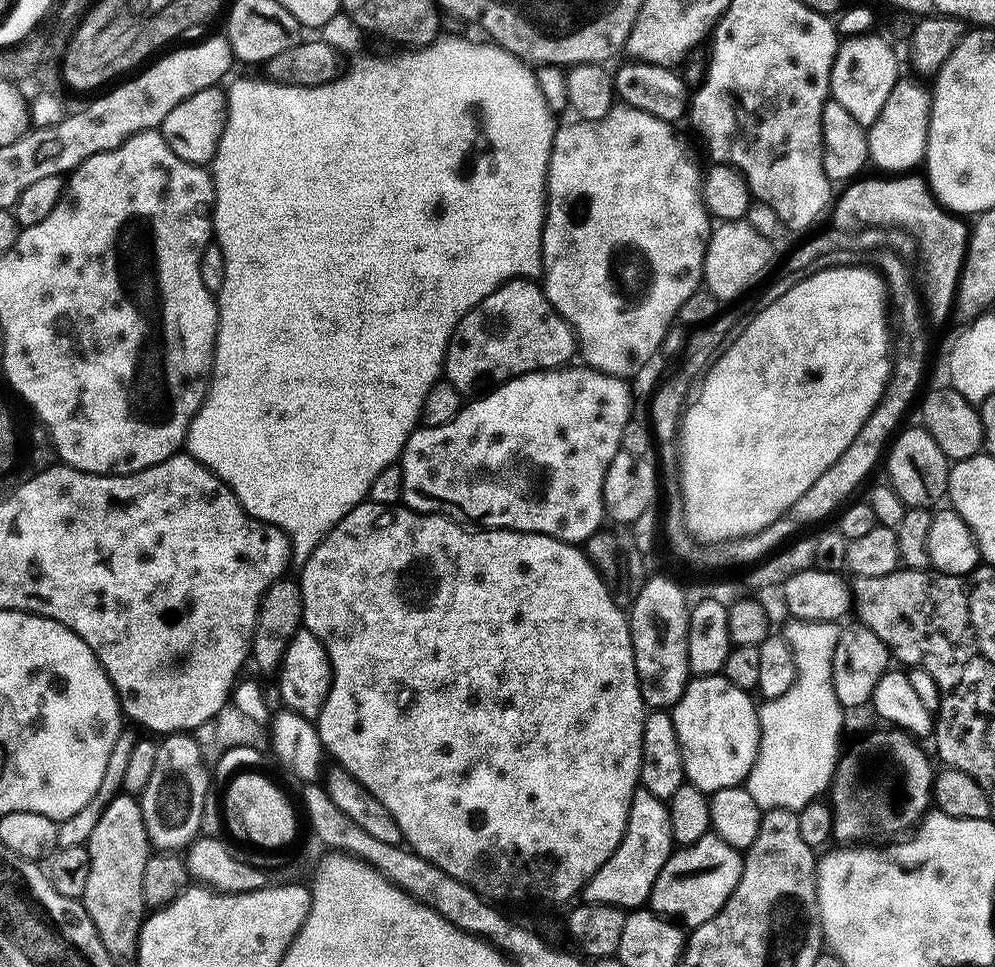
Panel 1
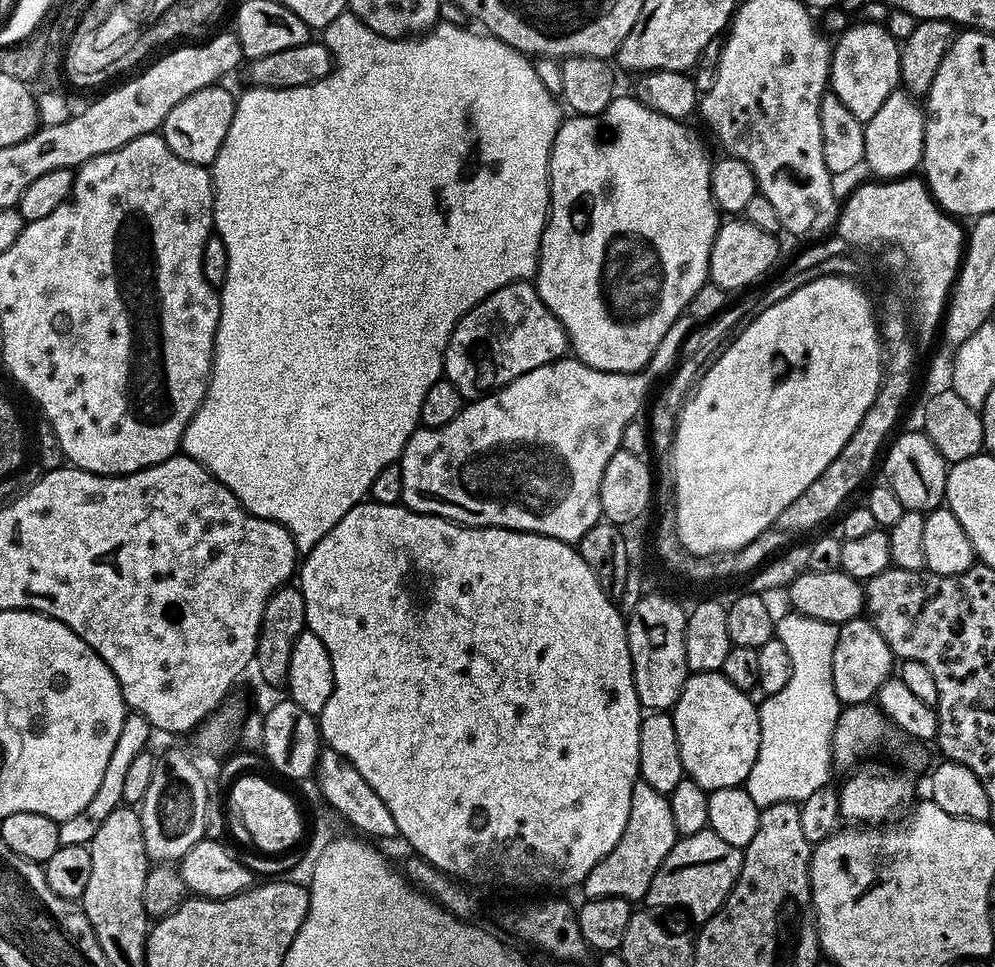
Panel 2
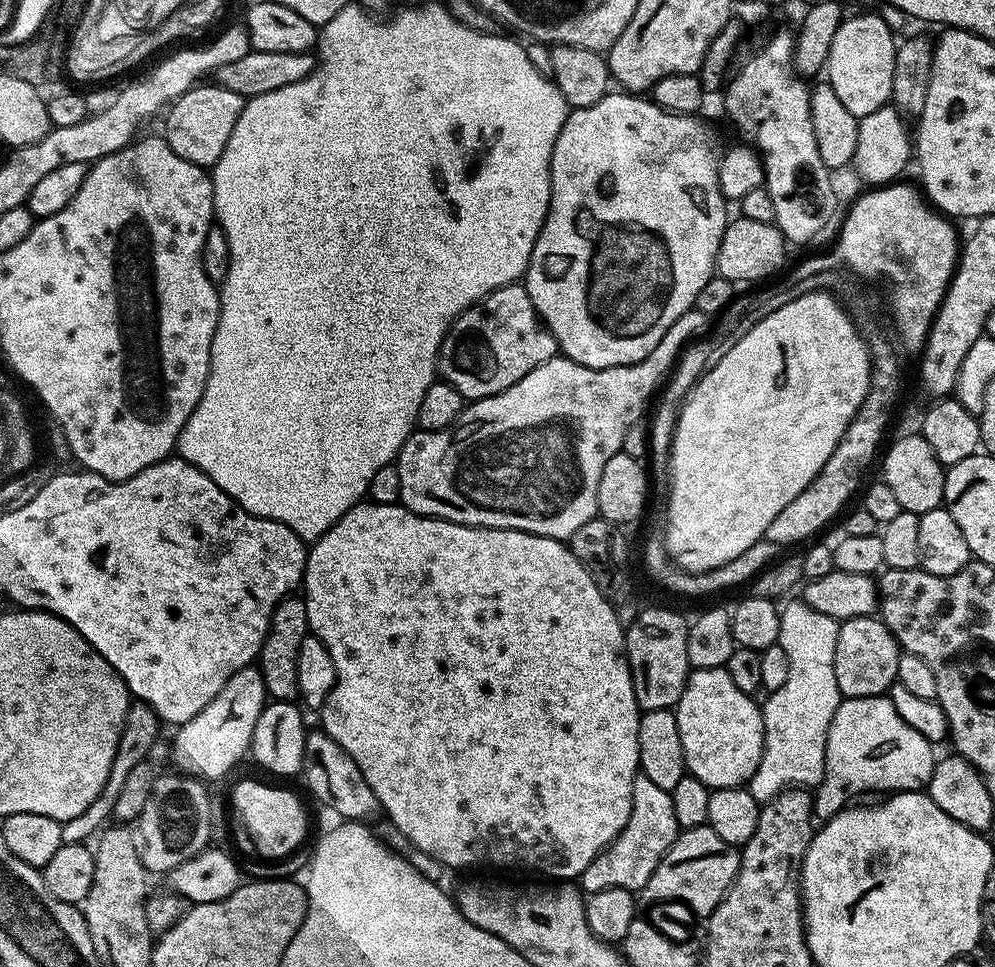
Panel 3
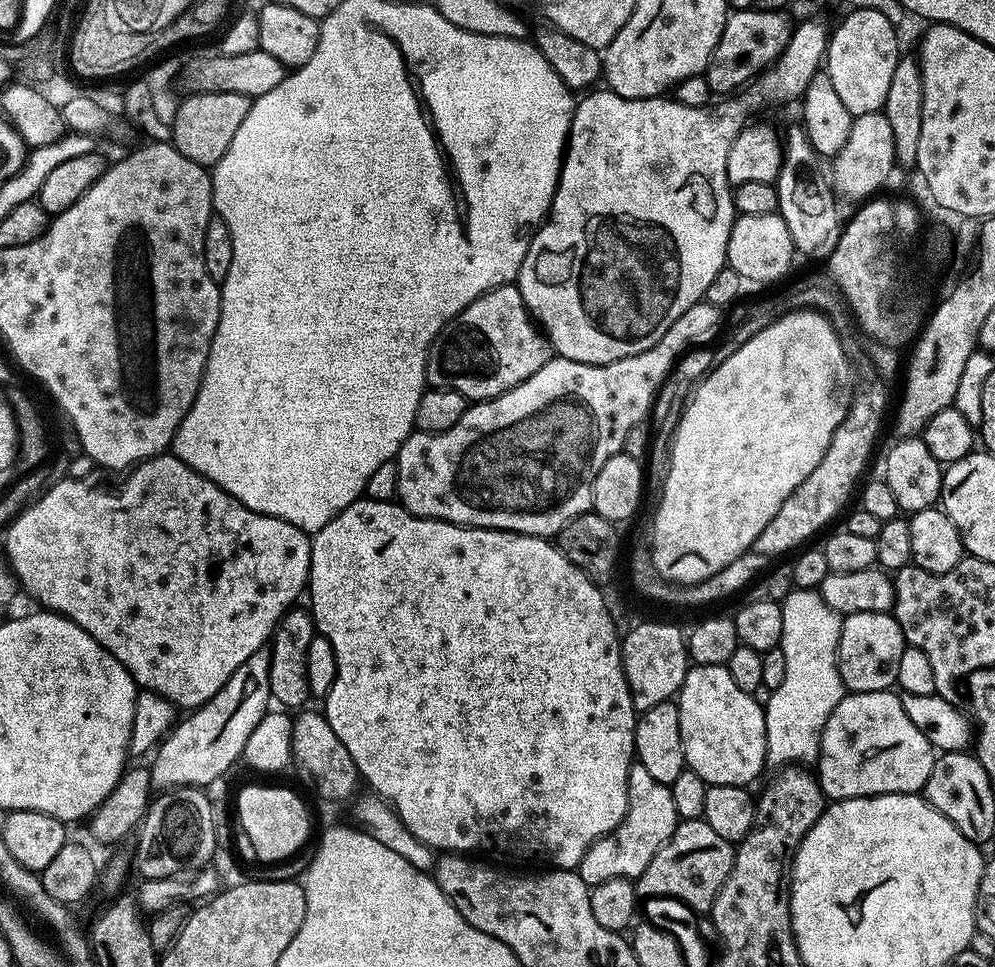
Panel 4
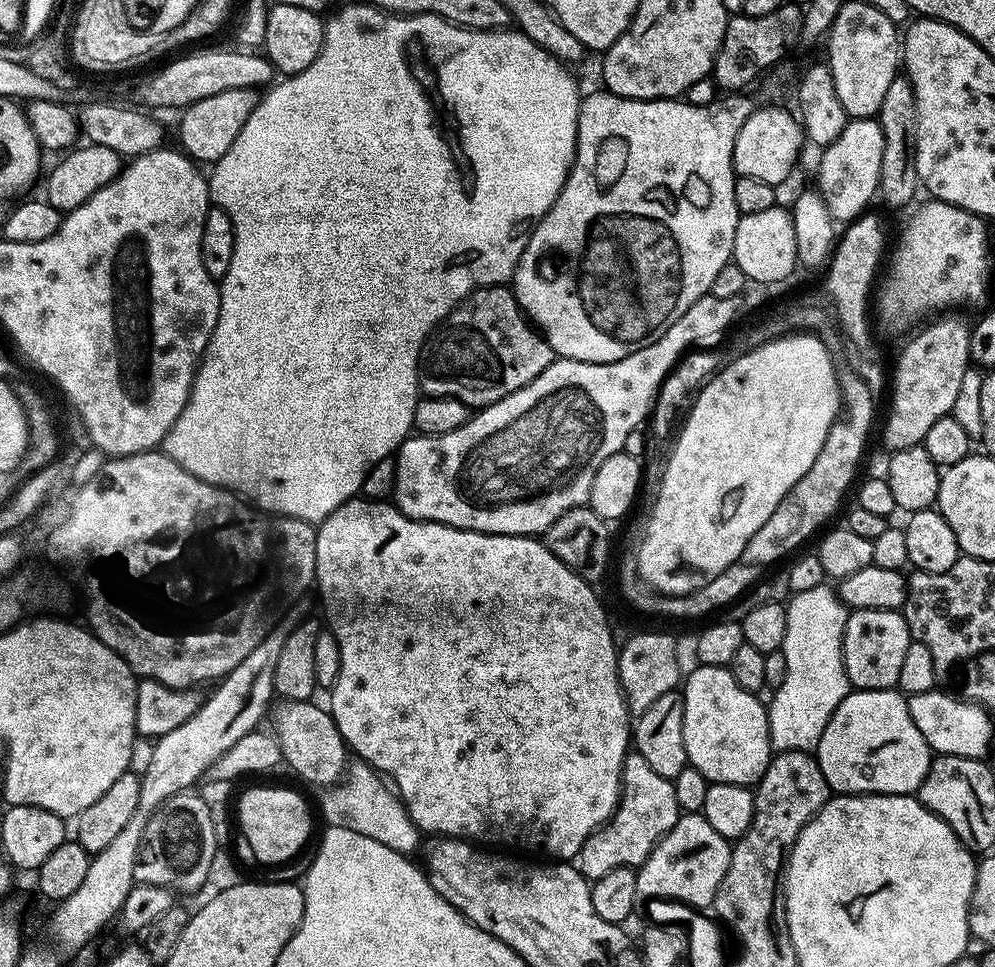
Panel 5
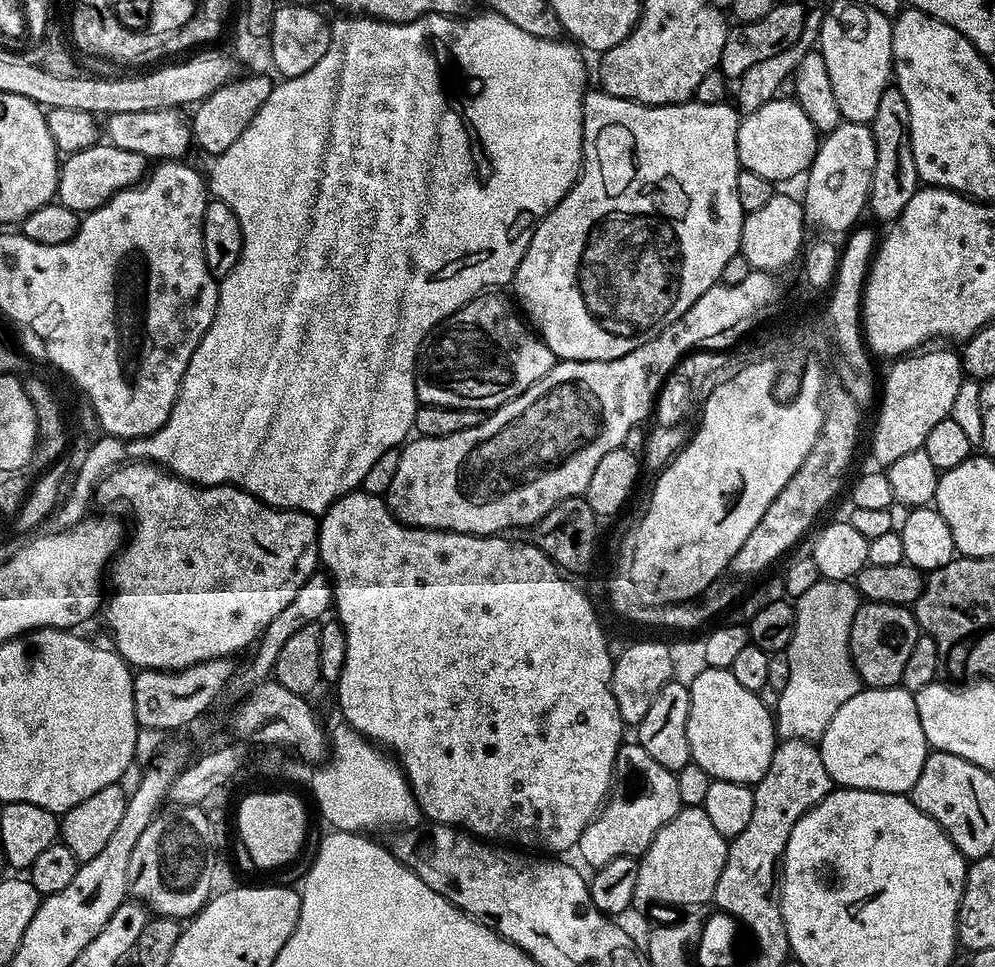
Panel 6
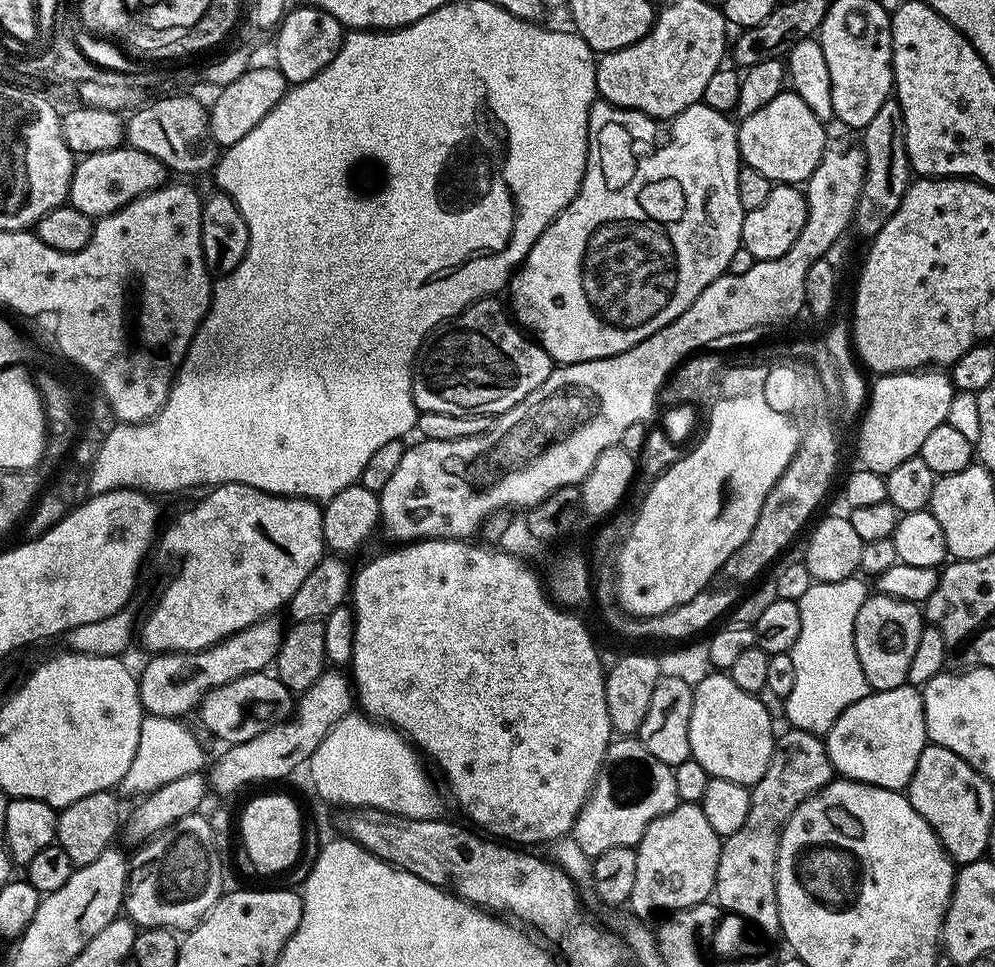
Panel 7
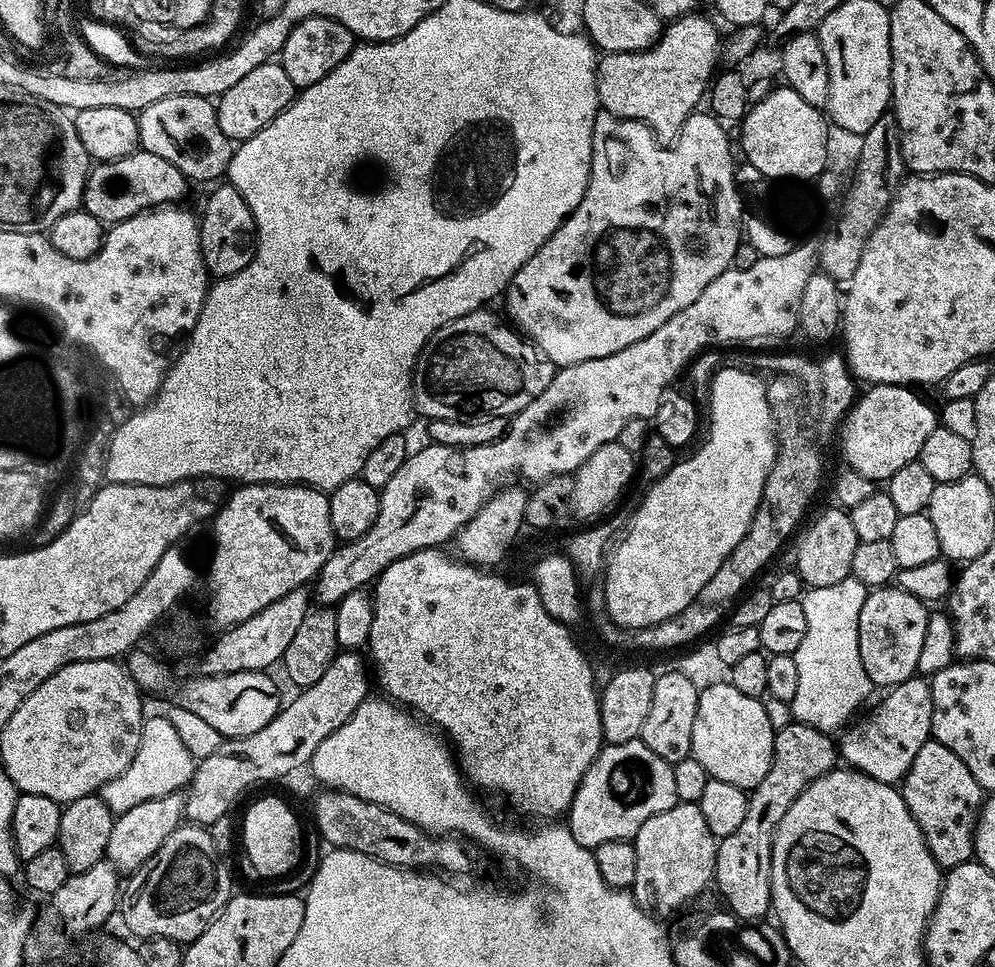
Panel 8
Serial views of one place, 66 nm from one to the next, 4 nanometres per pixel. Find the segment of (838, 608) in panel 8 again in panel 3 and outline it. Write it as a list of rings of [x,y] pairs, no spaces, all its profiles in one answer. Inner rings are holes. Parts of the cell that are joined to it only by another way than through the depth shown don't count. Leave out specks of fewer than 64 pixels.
[[[792,599],[787,601],[788,605],[780,608],[780,639],[778,641],[782,650],[786,650],[786,658],[790,658],[790,674],[781,688],[771,693],[767,697],[768,701],[763,701],[764,753],[758,762],[758,770],[754,770],[752,779],[746,785],[754,799],[761,802],[772,800],[786,788],[799,786],[808,790],[820,782],[823,778],[826,758],[827,730],[842,699],[838,682],[834,679],[834,646],[838,642],[840,624],[832,616],[818,614],[818,610],[804,603],[803,599]]]

